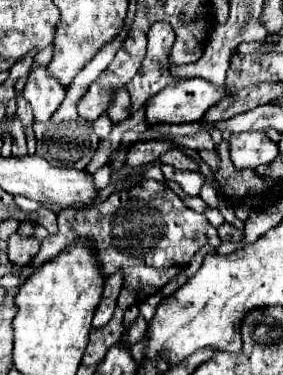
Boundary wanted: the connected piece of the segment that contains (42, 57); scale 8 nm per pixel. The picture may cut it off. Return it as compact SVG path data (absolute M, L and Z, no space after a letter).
M51 43L46 48L39 51L39 53L34 58L30 71L32 71L32 69L37 69L40 67L40 65L48 65L48 63L51 61L53 50L54 44Z

